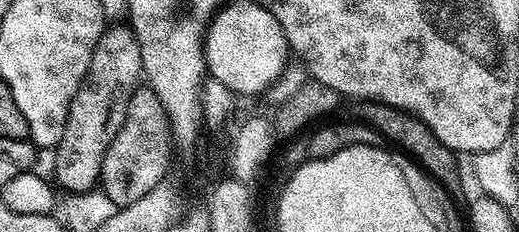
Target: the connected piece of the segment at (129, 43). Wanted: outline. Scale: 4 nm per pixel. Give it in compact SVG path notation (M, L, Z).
M126 26L107 27L100 42L96 42L96 50L92 50L92 62L88 62L88 70L70 103L64 138L60 138L53 153L52 180L59 189L63 188L63 193L88 192L99 183L104 154L121 130L128 102L142 79L140 46L133 32Z

